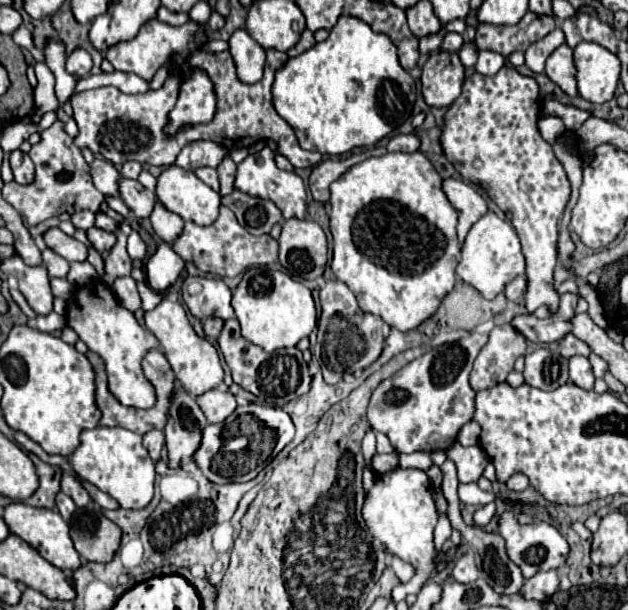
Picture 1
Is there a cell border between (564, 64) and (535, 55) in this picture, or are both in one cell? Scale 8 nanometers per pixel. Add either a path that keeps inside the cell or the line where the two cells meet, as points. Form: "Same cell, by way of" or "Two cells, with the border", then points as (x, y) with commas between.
Two cells, with the border (545, 73), (546, 60), (548, 60), (548, 58), (558, 48), (560, 48), (560, 46), (566, 44)

